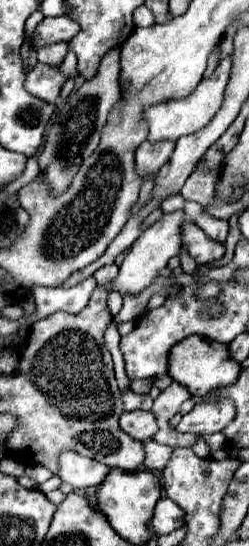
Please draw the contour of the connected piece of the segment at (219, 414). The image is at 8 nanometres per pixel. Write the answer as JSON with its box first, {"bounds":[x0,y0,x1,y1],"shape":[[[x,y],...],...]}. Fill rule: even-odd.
{"bounds":[177,399,233,435],"shape":[[[221,399],[217,403],[197,403],[187,415],[183,415],[177,431],[181,433],[195,433],[195,435],[209,435],[223,431],[233,421],[233,403],[229,399]]]}

